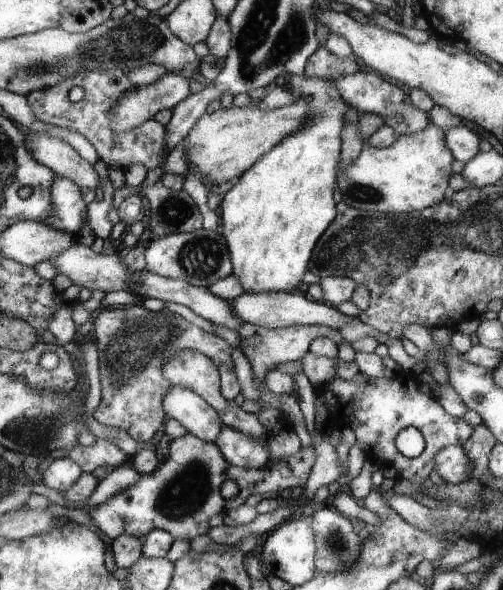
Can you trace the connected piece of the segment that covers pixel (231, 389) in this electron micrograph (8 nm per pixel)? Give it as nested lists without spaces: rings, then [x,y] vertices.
[[[142,304],[122,310],[101,307],[93,313],[91,321],[94,323],[91,335],[96,338],[102,384],[102,400],[93,417],[102,425],[126,432],[138,443],[153,445],[164,433],[167,415],[163,401],[173,385],[164,377],[163,367],[180,352],[197,351],[211,360],[218,368],[225,390],[223,396],[227,400],[234,401],[241,393],[230,357],[232,346],[166,308],[151,312]]]

